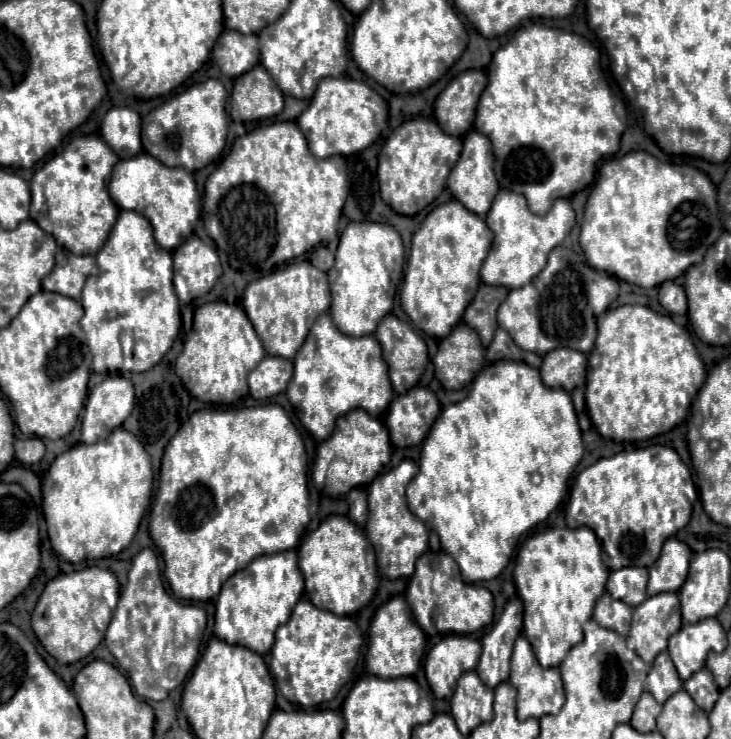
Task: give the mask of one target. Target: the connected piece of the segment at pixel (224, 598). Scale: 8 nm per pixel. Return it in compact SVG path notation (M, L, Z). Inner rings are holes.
M295 550L257 556L247 568L231 576L221 588L221 594L217 598L213 632L227 644L237 644L257 654L267 654L273 646L277 626L289 620L289 614L301 596L303 574L299 572Z

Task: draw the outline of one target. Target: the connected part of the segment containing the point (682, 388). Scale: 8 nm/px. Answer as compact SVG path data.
M619 306L597 318L597 340L589 354L587 412L603 438L647 440L681 424L705 382L705 366L687 328L647 306Z

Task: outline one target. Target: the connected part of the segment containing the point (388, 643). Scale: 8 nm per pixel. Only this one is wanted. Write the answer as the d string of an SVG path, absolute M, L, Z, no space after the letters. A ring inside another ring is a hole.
M403 596L391 598L387 604L383 604L373 622L369 632L369 650L365 656L365 668L369 674L375 674L379 678L401 678L401 676L413 676L419 670L421 658L425 652L425 632L421 626L417 626L409 604Z

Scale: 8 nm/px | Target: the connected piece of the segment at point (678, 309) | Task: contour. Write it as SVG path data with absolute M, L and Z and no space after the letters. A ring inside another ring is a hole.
M663 282L659 288L659 304L669 314L687 314L687 298L683 286L675 282Z

